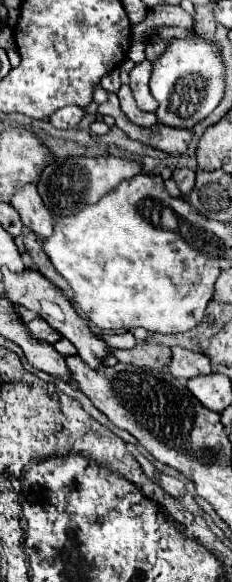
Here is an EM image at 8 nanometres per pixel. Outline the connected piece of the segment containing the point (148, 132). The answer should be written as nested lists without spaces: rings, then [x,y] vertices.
[[[109,94],[107,104],[99,106],[99,114],[109,114],[115,118],[117,126],[133,140],[139,140],[147,146],[153,146],[157,150],[163,150],[171,156],[181,156],[183,152],[187,152],[187,146],[191,142],[193,132],[191,130],[177,130],[173,126],[165,126],[161,122],[153,124],[153,126],[137,126],[133,124],[119,108],[119,100],[115,94]]]

